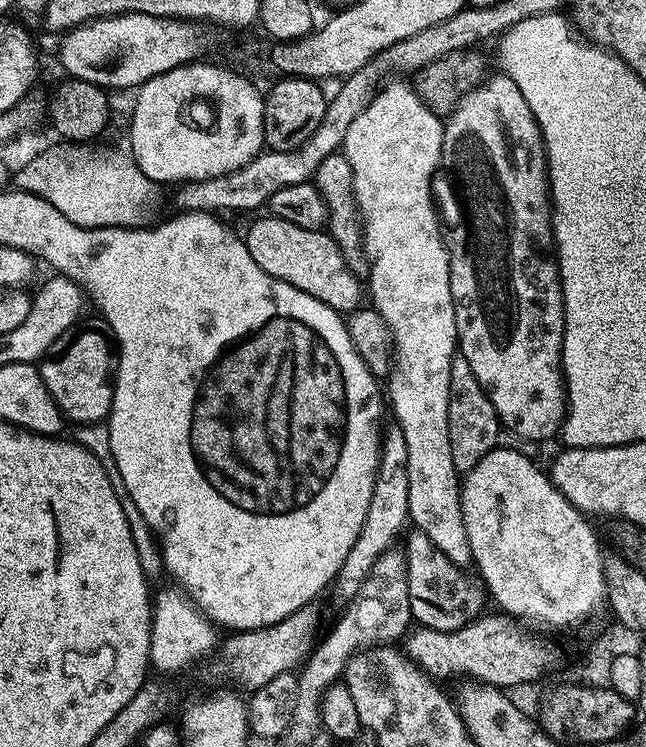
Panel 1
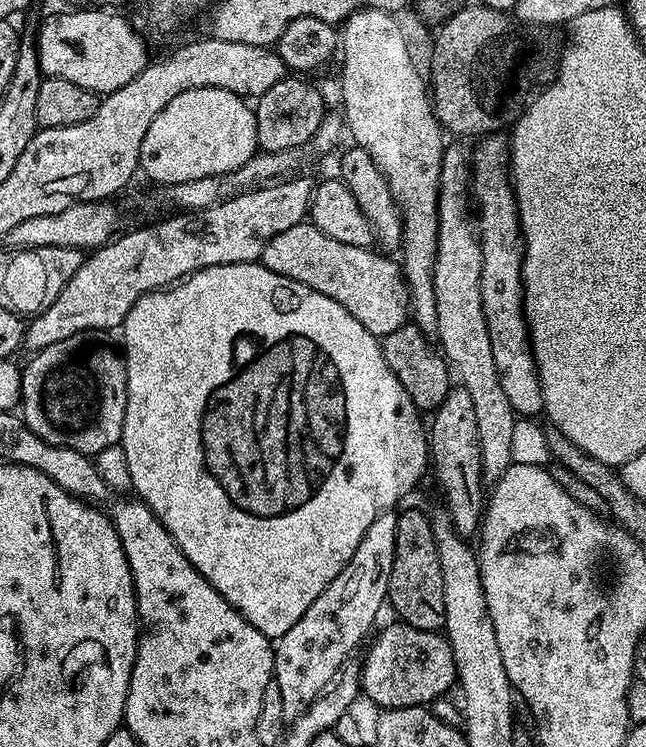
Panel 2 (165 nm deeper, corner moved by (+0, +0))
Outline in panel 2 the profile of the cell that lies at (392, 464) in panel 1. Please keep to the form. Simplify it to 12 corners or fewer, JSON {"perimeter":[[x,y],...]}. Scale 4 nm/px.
{"perimeter":[[396,518],[275,641],[285,721],[335,681],[388,599]]}

